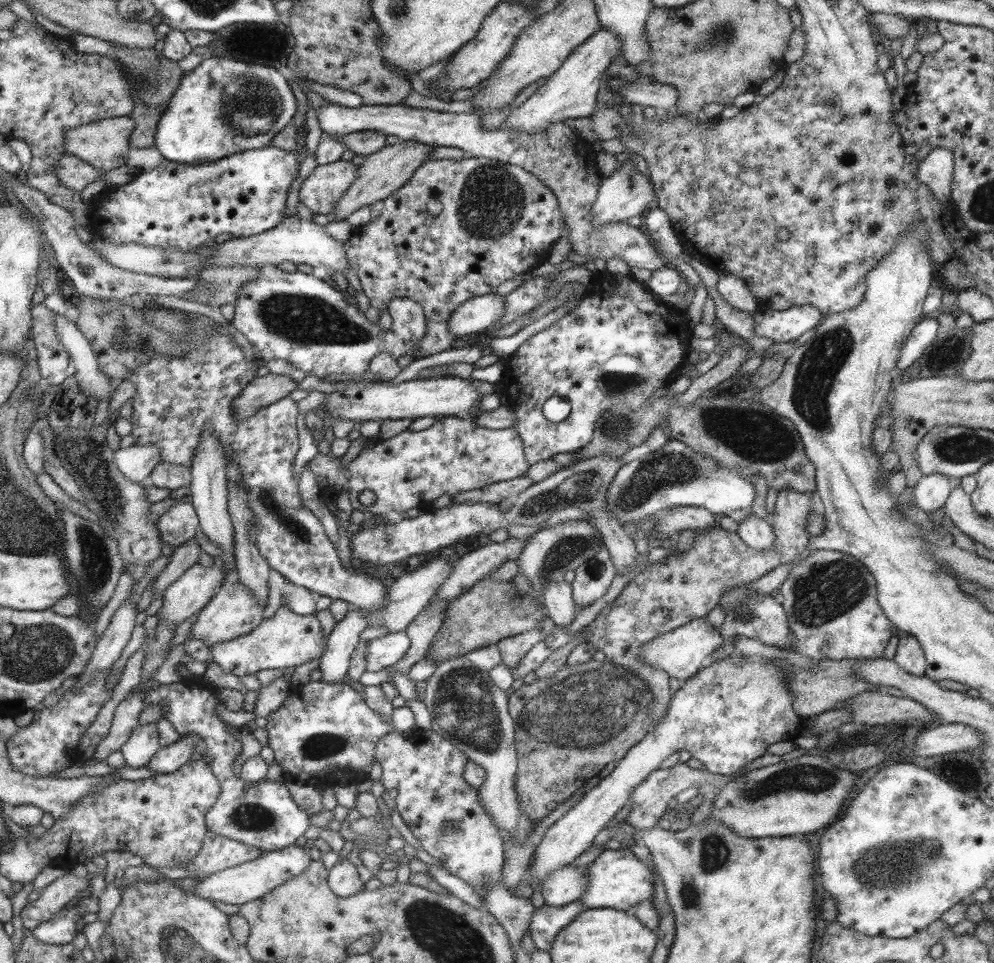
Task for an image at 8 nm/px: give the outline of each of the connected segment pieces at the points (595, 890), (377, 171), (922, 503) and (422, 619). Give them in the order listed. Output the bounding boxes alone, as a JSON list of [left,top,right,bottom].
[[578,848,654,911],[328,141,433,221],[913,474,952,514],[381,600,449,673]]

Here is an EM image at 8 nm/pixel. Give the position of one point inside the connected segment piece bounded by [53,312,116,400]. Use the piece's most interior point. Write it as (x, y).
(86, 368)

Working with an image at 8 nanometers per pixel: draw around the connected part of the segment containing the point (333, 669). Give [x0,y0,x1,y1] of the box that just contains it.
[318,610,367,684]

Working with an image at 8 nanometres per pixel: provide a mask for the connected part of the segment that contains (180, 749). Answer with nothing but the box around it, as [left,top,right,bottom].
[146,734,199,774]

